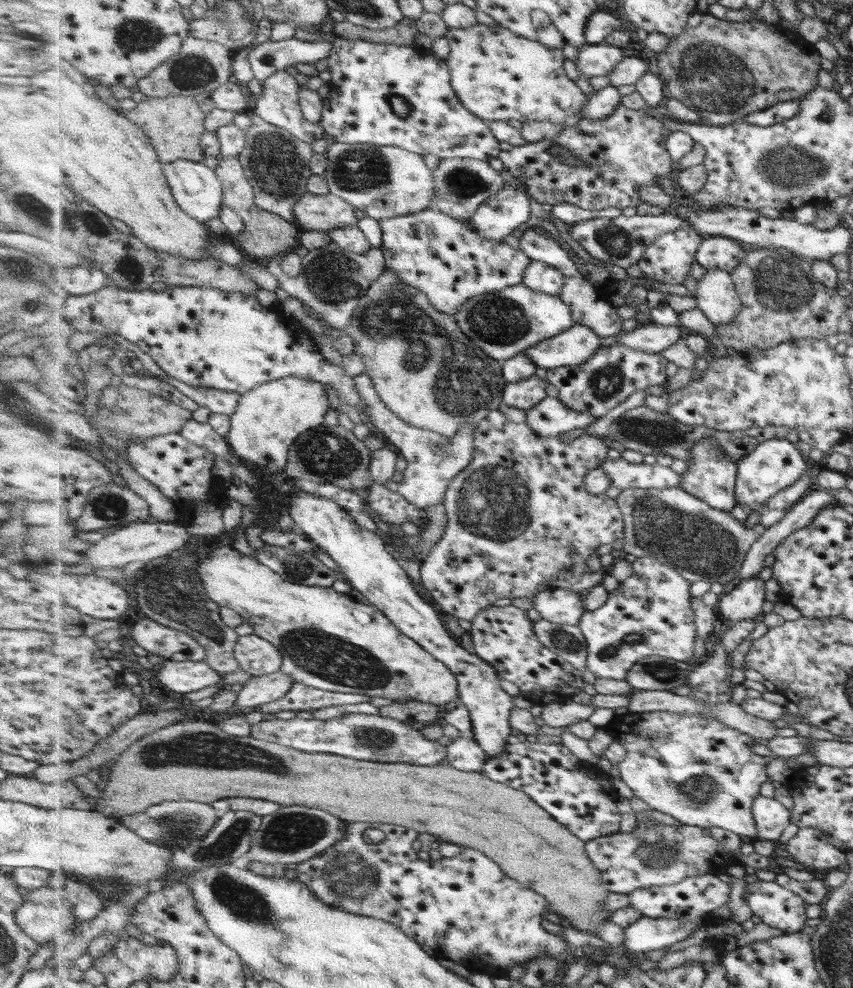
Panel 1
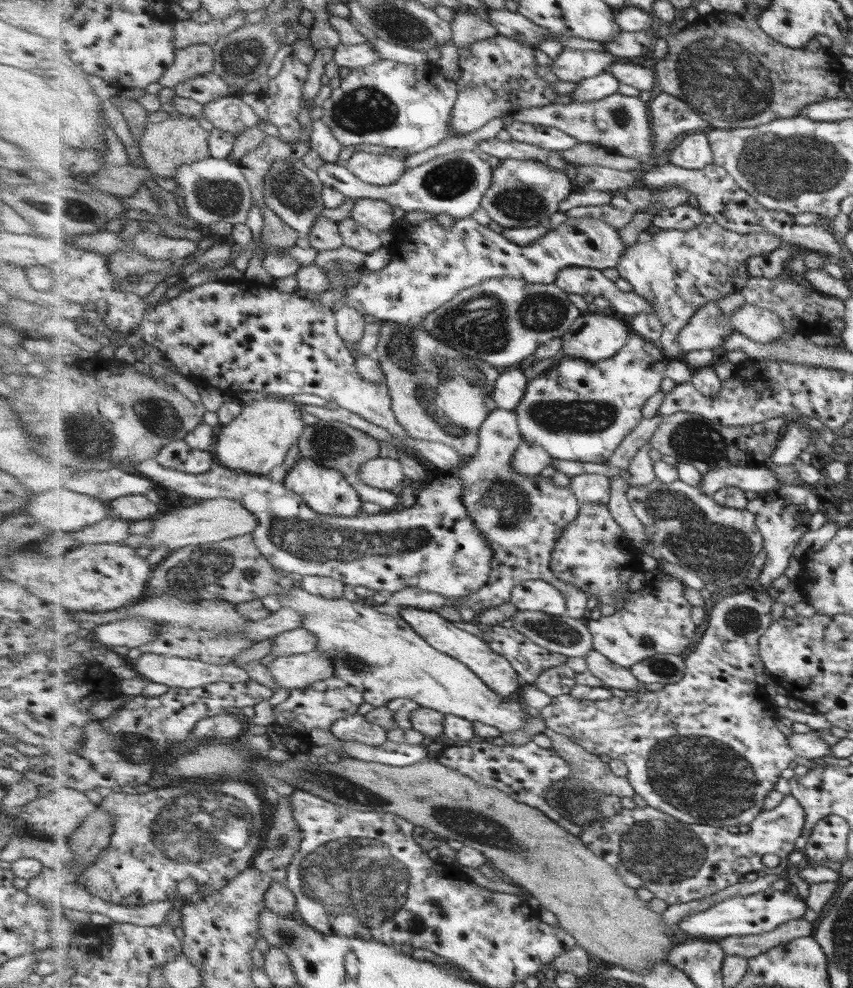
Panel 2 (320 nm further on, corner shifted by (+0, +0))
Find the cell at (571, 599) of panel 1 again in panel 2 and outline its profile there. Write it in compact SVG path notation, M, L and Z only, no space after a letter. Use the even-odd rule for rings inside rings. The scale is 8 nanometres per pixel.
M524 580L512 588L512 603L518 609L543 611L554 615L568 612L565 595L544 580Z

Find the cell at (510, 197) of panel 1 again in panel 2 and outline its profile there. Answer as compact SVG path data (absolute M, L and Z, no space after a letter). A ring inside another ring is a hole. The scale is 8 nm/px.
M507 159L502 160L493 169L493 182L485 193L482 208L494 223L504 228L531 228L537 225L547 224L549 216L559 213L559 204L567 200L576 190L576 184L561 169L536 160Z

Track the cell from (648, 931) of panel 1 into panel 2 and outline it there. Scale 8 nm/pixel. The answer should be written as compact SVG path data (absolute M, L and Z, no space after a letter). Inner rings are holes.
M769 887L765 891L759 891L757 894L727 899L703 912L689 915L679 922L678 929L691 937L705 940L764 934L791 920L803 919L807 908L806 900L801 900L791 887L783 891Z

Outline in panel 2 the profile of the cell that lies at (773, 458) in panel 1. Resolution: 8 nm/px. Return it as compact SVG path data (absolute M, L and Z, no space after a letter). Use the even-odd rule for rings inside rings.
M793 424L785 431L777 449L775 449L775 453L773 453L773 457L763 463L763 466L769 469L774 466L782 466L788 469L798 462L801 452L809 444L811 444L809 427L802 424Z

